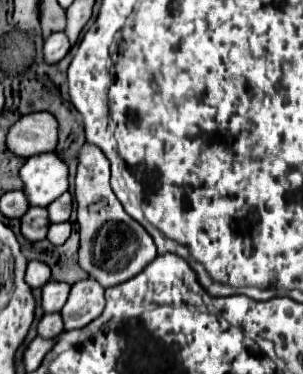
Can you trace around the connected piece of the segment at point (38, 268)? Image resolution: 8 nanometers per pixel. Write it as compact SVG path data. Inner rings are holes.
M30 261L28 269L26 269L26 283L36 289L42 287L50 281L50 267L44 265L42 261Z

